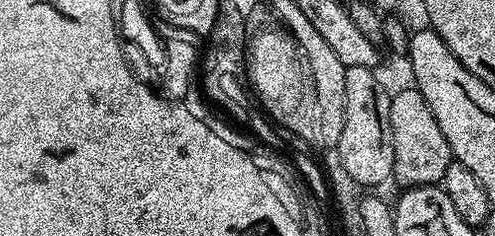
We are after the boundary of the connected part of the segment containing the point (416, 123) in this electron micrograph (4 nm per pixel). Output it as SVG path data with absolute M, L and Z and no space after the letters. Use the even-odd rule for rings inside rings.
M408 86L391 97L389 106L389 126L393 126L393 154L395 155L394 179L400 180L403 186L439 186L445 178L445 170L453 162L449 142L445 142L445 134L441 134L441 126L437 126L437 118L433 118L433 110L429 110L429 102L420 94L418 88Z

